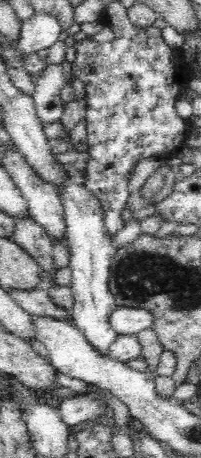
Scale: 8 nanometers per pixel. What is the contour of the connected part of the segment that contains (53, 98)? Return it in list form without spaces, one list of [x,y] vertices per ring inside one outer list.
[[[48,64],[34,82],[36,82],[36,93],[33,102],[37,117],[44,127],[48,127],[62,117],[63,108],[62,103],[58,102],[58,94],[62,86],[69,81],[64,76],[62,64]]]

